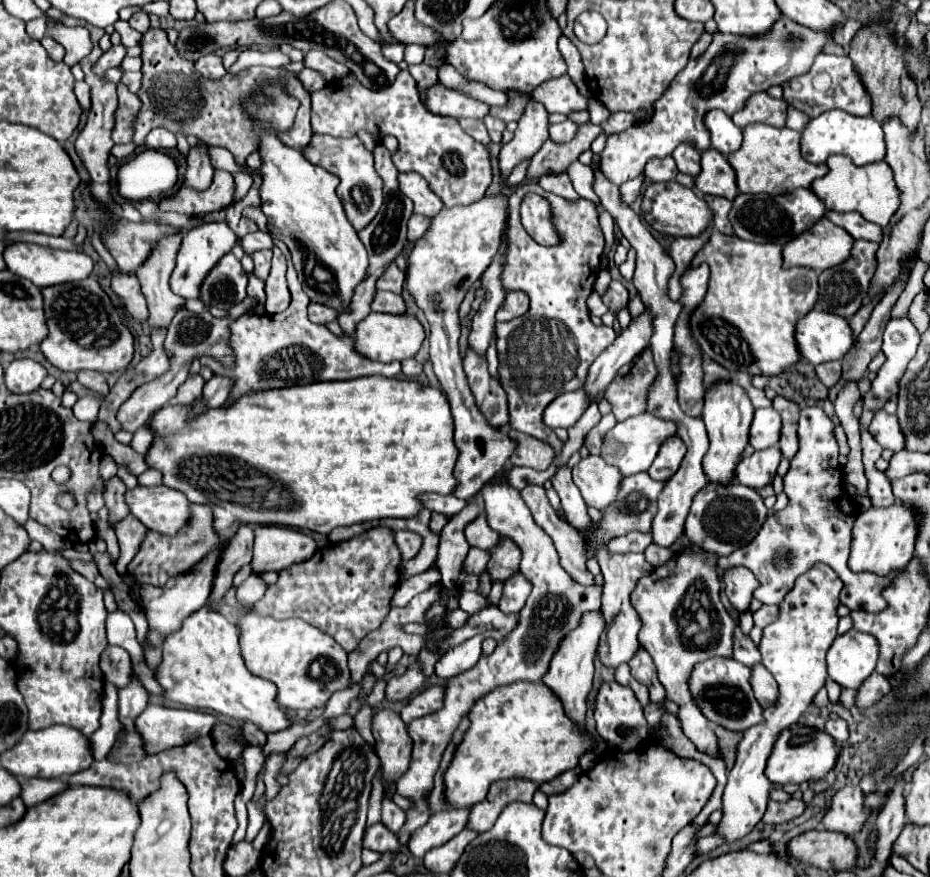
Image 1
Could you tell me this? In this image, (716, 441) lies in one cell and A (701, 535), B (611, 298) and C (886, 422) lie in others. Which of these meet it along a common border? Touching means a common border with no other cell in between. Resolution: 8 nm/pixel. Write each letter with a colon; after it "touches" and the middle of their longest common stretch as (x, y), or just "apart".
A: touches (721, 484)
B: apart
C: apart

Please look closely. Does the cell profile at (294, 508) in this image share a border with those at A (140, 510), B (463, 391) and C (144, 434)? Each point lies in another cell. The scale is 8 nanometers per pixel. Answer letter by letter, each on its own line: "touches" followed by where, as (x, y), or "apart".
A: touches (177, 490)
B: touches (453, 439)
C: touches (154, 434)

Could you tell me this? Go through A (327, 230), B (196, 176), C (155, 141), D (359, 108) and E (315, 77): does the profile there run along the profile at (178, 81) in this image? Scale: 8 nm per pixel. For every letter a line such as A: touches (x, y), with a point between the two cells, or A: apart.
A: touches (283, 142)
B: touches (204, 140)
C: touches (156, 127)
D: touches (310, 113)
E: touches (303, 86)

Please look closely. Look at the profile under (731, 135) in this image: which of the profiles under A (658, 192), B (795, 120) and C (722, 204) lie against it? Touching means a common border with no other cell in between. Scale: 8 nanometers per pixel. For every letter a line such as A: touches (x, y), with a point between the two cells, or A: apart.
A: apart
B: apart
C: apart

